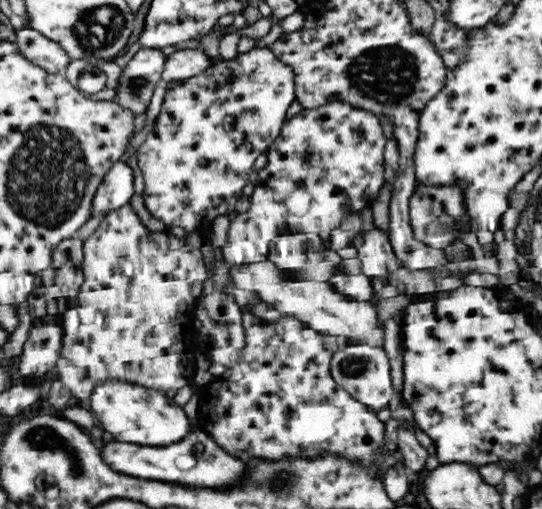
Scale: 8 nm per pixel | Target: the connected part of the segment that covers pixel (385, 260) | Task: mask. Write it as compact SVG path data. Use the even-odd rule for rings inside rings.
M374 228L363 234L364 242L357 249L356 256L360 259L362 274L368 277L383 278L388 285L387 274L400 268L390 244L387 232Z

